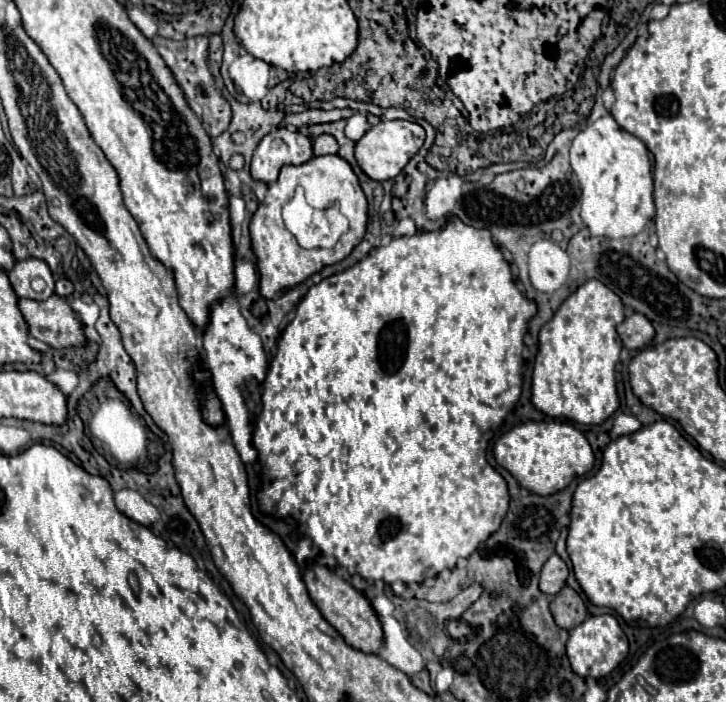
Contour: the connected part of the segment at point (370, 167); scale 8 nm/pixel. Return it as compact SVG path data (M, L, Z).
M380 121L356 143L356 161L358 161L360 169L374 181L394 179L404 169L404 165L414 157L414 153L422 147L424 137L426 137L426 133L418 123Z

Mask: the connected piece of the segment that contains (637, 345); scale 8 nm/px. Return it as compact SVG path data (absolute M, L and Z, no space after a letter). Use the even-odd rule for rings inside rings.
M632 313L630 317L626 317L616 327L616 331L628 349L642 349L654 337L654 327L642 313Z

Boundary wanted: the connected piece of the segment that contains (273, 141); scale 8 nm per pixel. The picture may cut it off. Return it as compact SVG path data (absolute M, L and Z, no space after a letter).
M280 127L268 133L256 147L250 173L256 181L274 183L284 165L302 165L312 159L312 145L300 131Z

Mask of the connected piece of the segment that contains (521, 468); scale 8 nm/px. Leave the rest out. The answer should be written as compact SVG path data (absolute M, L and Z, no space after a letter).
M530 421L518 425L498 437L492 451L496 463L524 489L536 495L552 495L564 489L574 477L580 477L594 467L594 455L586 437L572 425L560 421Z

